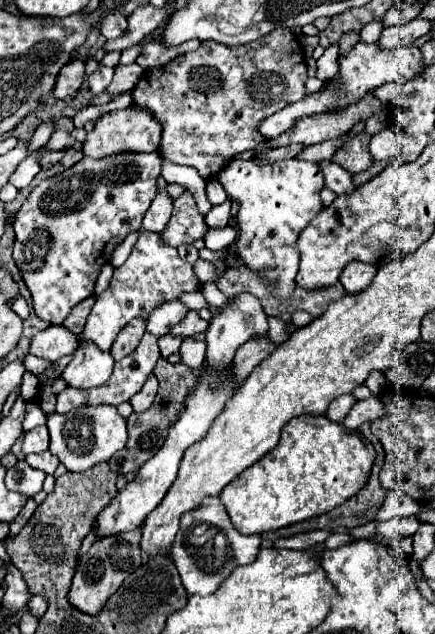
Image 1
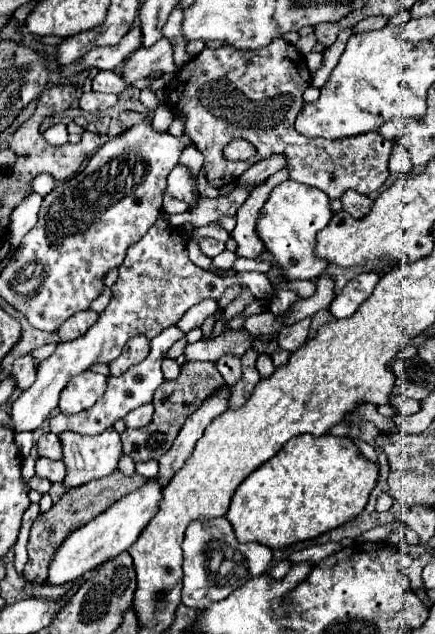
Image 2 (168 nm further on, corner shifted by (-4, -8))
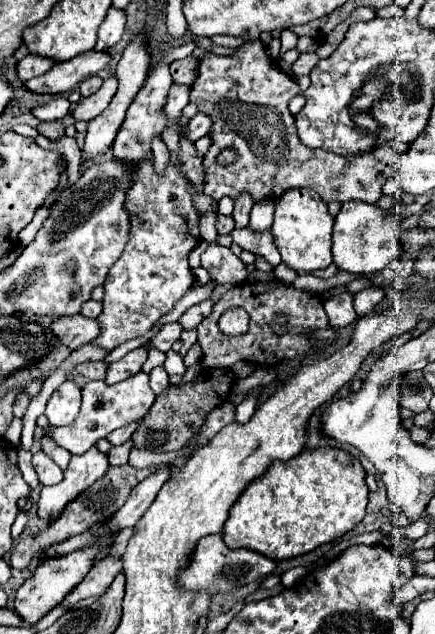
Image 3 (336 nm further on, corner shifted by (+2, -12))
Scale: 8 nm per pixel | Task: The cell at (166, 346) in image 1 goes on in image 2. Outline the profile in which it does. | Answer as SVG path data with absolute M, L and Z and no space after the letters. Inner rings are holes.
M165 358L163 360L163 374L165 374L165 378L167 380L173 380L173 378L177 378L179 376L179 364L177 364L177 360L173 360L173 358Z

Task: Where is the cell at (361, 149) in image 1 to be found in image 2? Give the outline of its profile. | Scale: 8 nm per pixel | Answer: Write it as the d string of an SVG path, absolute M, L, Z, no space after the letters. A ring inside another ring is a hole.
M283 38L273 40L267 48L261 48L259 52L239 52L231 46L221 46L217 50L205 48L201 54L197 54L193 60L189 60L175 76L173 80L165 86L167 94L167 108L185 118L185 134L191 138L191 142L197 146L197 150L205 156L205 178L209 186L213 188L223 188L227 184L233 184L253 162L267 158L275 152L285 154L287 168L291 170L291 180L309 184L315 188L321 188L329 198L339 198L345 190L357 190L361 194L369 194L387 180L389 168L387 160L393 148L391 140L381 138L377 132L367 132L359 136L349 136L349 138L339 138L339 140L327 140L327 138L305 138L299 132L295 132L293 124L303 108L303 90L311 84L311 72L307 68L305 56L289 42ZM231 140L249 140L257 154L249 160L227 160L223 154L223 148Z

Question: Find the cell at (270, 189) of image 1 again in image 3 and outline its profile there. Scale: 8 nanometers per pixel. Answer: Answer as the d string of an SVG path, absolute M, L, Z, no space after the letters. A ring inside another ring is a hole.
M297 188L285 192L281 200L275 202L275 222L273 238L281 252L281 258L289 268L303 272L313 272L327 268L331 264L331 236L333 236L333 216L327 212L327 204L317 196L317 192L307 188Z

